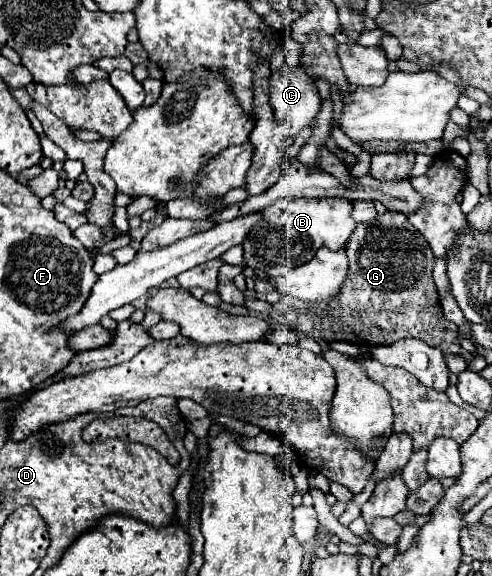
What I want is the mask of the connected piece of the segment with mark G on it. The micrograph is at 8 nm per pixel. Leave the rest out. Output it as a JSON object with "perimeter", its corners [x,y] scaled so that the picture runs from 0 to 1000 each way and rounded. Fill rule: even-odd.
{"perimeter":[[[787,366],[770,373],[758,387],[730,387],[709,422],[701,425],[701,436],[709,446],[709,470],[685,516],[677,516],[665,526],[616,526],[587,512],[575,512],[575,519],[555,530],[555,540],[547,543],[547,550],[640,592],[661,592],[661,595],[709,592],[717,599],[758,602],[758,599],[795,599],[807,589],[843,585],[864,592],[876,602],[896,602],[904,613],[921,613],[921,616],[929,613],[949,630],[961,627],[961,613],[945,609],[929,592],[929,571],[925,571],[929,564],[921,564],[917,557],[900,550],[892,512],[876,481],[880,460],[884,460],[876,429],[872,422],[864,422],[864,411],[831,387],[831,380],[819,370]]]}

